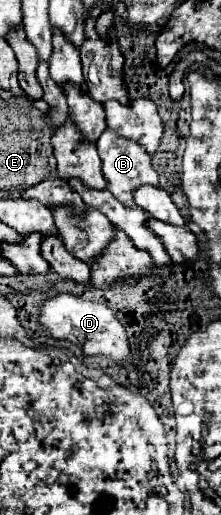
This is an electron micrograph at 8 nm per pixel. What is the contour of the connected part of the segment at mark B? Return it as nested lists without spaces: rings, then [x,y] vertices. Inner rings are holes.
[[[105,129],[103,135],[97,139],[97,151],[103,163],[103,177],[109,183],[109,191],[115,195],[115,199],[119,199],[119,203],[123,203],[125,207],[135,207],[133,201],[133,193],[135,187],[141,185],[153,185],[159,187],[159,175],[151,165],[151,157],[147,155],[147,151],[143,151],[139,145],[135,145],[129,139],[119,137],[117,133],[113,133],[111,129]]]

